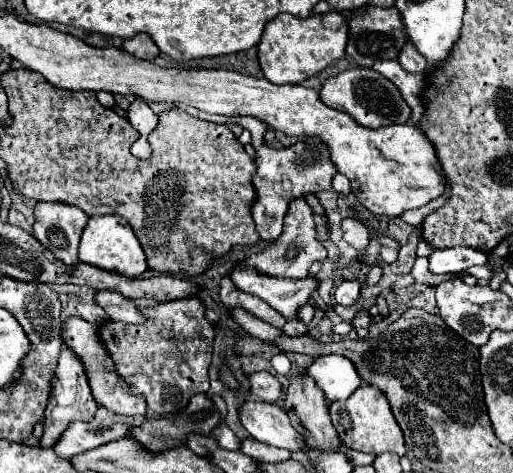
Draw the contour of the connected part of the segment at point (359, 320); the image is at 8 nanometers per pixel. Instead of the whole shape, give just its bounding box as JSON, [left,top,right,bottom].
[353,310,369,340]

